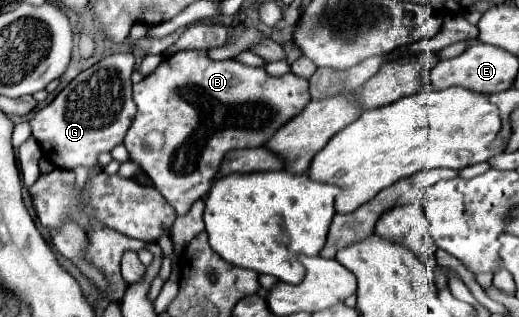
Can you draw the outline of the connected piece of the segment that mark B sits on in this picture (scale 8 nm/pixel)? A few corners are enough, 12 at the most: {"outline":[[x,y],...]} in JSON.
{"outline":[[165,58],[133,86],[125,144],[177,210],[225,152],[263,146],[309,82]]}

